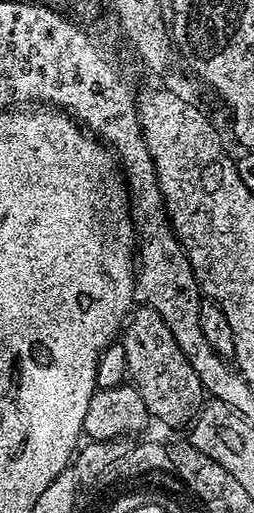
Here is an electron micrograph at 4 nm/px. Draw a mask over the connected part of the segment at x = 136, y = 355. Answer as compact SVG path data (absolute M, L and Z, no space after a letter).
M140 307L130 311L119 333L119 343L127 358L128 379L139 390L154 421L169 428L184 429L200 412L203 403L199 374L195 374L191 362L183 358L183 350L179 350L179 342L175 342L171 330L167 330L167 322L163 322L153 308Z

